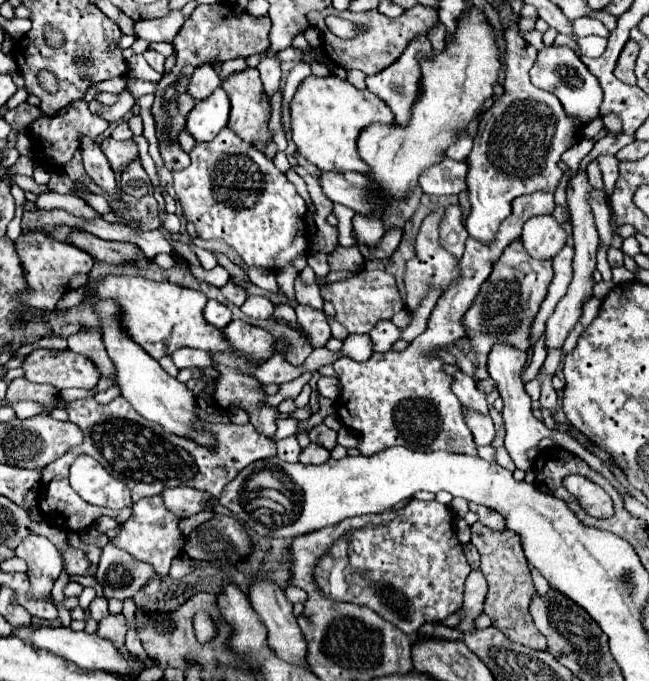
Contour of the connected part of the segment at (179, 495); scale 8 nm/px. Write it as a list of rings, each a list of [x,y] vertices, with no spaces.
[[[179,486],[179,488],[167,488],[161,492],[163,504],[165,508],[169,508],[173,514],[177,514],[179,518],[183,516],[193,516],[201,510],[211,510],[211,496],[207,492],[195,490],[195,488],[187,488],[187,486]]]

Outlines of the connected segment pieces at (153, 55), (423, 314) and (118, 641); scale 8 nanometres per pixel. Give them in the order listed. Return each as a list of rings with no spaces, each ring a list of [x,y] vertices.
[[[147,48],[147,50],[143,52],[143,58],[149,62],[149,66],[151,66],[153,70],[157,70],[159,74],[163,72],[163,62],[165,62],[165,58],[163,58],[159,52],[155,52],[155,50]]]
[[[433,290],[433,292],[429,292],[427,296],[429,296],[429,298],[427,298],[425,302],[421,302],[421,308],[417,310],[417,314],[413,314],[411,324],[405,326],[405,328],[401,328],[401,338],[407,340],[407,342],[411,342],[413,338],[417,338],[417,336],[427,328],[427,320],[429,320],[431,308],[435,306],[439,294],[437,294],[437,290]]]
[[[123,614],[107,616],[107,626],[97,628],[97,636],[111,640],[115,644],[115,648],[121,652],[125,652],[125,634],[127,634],[127,624],[125,624]]]

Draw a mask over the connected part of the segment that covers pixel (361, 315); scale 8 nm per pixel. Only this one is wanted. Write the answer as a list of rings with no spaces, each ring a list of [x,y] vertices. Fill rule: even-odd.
[[[363,270],[353,278],[333,282],[321,288],[323,300],[331,300],[335,306],[337,320],[351,332],[351,334],[367,334],[379,320],[391,320],[403,308],[401,294],[397,292],[395,278],[383,270]]]

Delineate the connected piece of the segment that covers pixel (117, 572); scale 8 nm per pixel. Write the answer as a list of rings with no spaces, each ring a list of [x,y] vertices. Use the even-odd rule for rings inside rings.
[[[109,542],[103,548],[95,578],[105,588],[105,598],[125,600],[133,598],[153,576],[155,572],[151,564],[135,560],[133,556],[129,556],[129,552]]]

